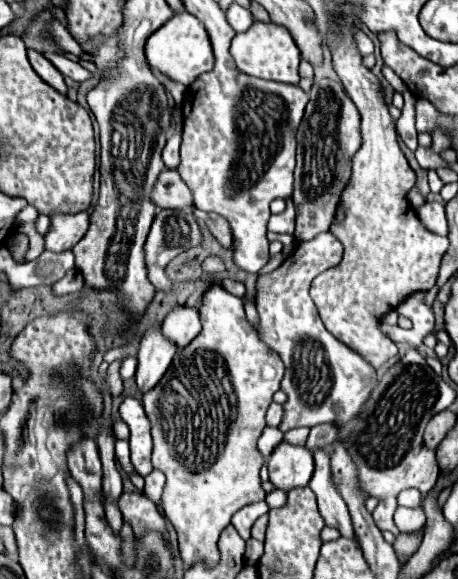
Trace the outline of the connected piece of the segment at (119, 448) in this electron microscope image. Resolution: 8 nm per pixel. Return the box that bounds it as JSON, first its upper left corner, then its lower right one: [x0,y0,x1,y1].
[115,440,134,474]

